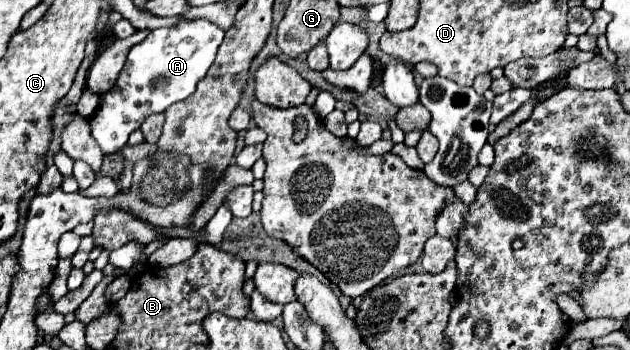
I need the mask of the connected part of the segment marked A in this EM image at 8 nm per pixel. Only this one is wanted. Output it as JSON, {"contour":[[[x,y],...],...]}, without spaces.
{"contour":[[[198,17],[192,21],[180,19],[174,27],[154,29],[142,43],[134,45],[114,89],[102,97],[98,111],[90,117],[92,137],[102,151],[106,155],[116,153],[126,145],[128,135],[140,129],[148,115],[162,113],[172,103],[190,97],[196,91],[198,81],[206,77],[210,63],[214,63],[222,39],[224,31],[216,23]]]}

